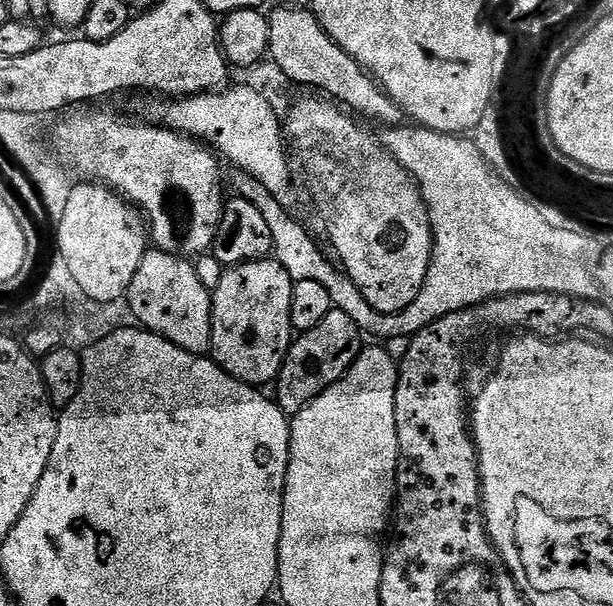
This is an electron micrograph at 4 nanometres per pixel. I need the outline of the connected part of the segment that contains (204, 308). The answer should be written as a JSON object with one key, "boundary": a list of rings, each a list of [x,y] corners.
{"boundary":[[[147,249],[144,260],[140,260],[140,268],[136,268],[136,276],[132,276],[124,302],[130,305],[133,321],[141,329],[164,336],[164,340],[188,352],[206,356],[212,340],[212,294],[201,284],[194,265],[193,261],[163,250]]]}

